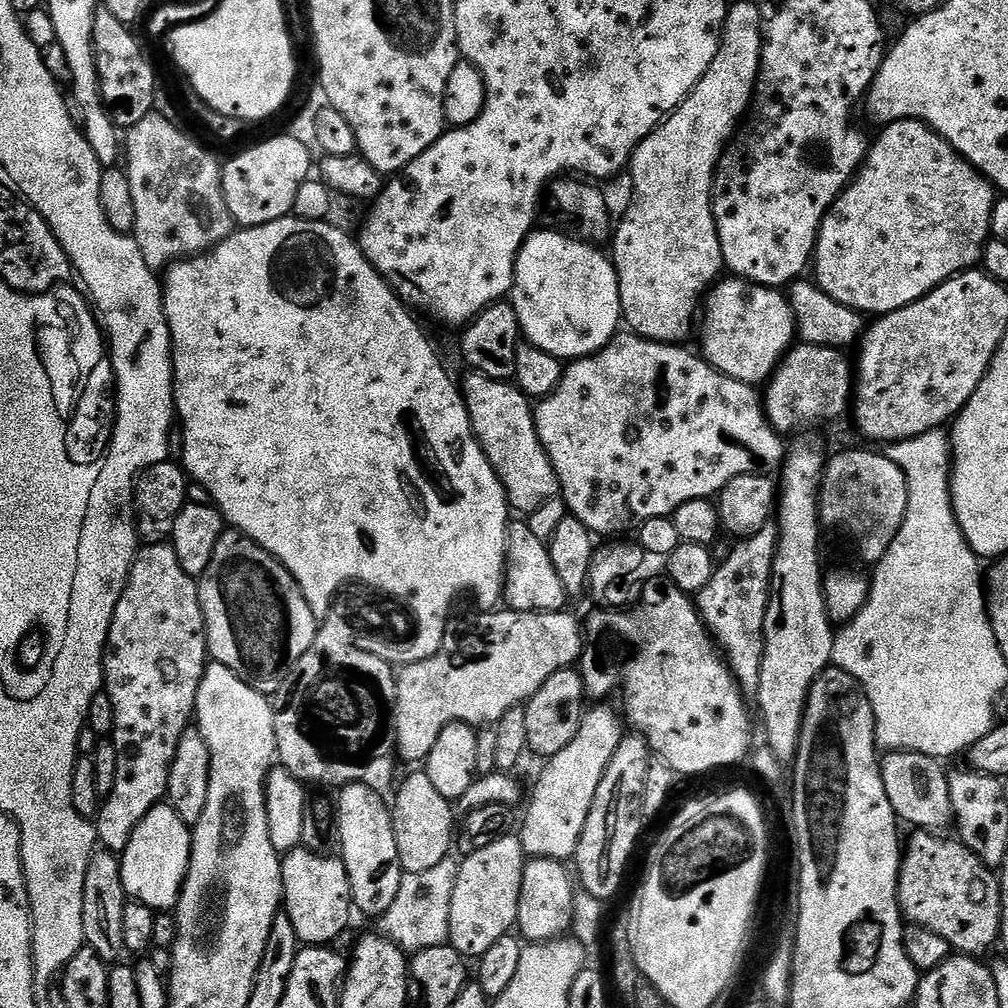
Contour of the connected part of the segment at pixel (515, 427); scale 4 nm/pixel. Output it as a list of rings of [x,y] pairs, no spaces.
[[[468,370],[465,373],[462,395],[470,414],[472,433],[490,466],[494,466],[509,505],[521,514],[538,510],[542,502],[553,499],[560,492],[560,480],[538,438],[533,401],[515,383],[495,380],[481,372]]]

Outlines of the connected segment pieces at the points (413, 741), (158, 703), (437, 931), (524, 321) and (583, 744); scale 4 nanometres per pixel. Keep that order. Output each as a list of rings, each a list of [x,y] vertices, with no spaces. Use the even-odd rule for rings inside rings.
[[[493,610],[480,612],[480,620],[460,620],[449,623],[440,648],[422,662],[403,665],[396,678],[396,702],[392,706],[394,748],[408,764],[423,765],[438,734],[451,724],[494,726],[506,710],[519,708],[554,674],[572,668],[584,649],[584,630],[581,621],[575,620],[568,610],[558,612],[513,612]]]
[[[171,543],[148,544],[145,548],[143,545],[136,553],[126,586],[118,598],[118,606],[114,610],[114,618],[110,622],[110,634],[104,647],[104,688],[110,698],[110,702],[113,704],[114,710],[114,726],[110,739],[114,750],[118,750],[118,774],[114,774],[114,790],[108,796],[103,797],[100,811],[94,817],[94,823],[97,841],[107,851],[113,854],[123,854],[130,842],[130,838],[134,834],[134,830],[138,826],[138,822],[142,822],[142,818],[146,818],[146,814],[150,814],[150,810],[154,810],[154,806],[167,797],[170,766],[174,762],[174,754],[178,750],[178,742],[182,738],[182,734],[193,723],[196,715],[198,686],[204,677],[204,669],[208,667],[209,663],[208,635],[204,629],[204,615],[200,605],[200,589],[197,581],[186,574],[184,561],[178,558],[178,554],[172,549]]]
[[[444,857],[442,862],[432,866],[430,870],[404,873],[402,882],[399,883],[398,895],[391,903],[390,910],[377,919],[379,935],[387,937],[408,954],[447,943],[450,901],[459,868],[459,861],[453,858]]]
[[[555,230],[533,231],[527,242],[522,246],[522,250],[516,259],[516,273],[514,274],[514,282],[512,283],[512,291],[510,293],[510,303],[512,309],[518,314],[518,322],[520,323],[520,331],[523,339],[529,344],[538,346],[538,350],[546,350],[546,354],[557,356],[562,362],[571,362],[581,360],[584,356],[592,356],[595,352],[600,352],[615,336],[618,335],[618,329],[621,327],[622,317],[620,315],[620,283],[618,282],[618,274],[616,266],[612,263],[607,255],[604,256],[599,247],[584,244],[580,240],[572,240],[565,236],[562,232]]]
[[[600,702],[597,708],[589,707],[578,726],[578,734],[570,738],[566,750],[558,750],[547,761],[544,773],[528,800],[528,809],[524,812],[524,825],[518,828],[518,835],[524,855],[538,860],[558,860],[568,862],[576,855],[576,847],[582,838],[590,806],[594,806],[594,794],[598,794],[598,782],[610,766],[618,742],[626,734],[626,724],[621,713],[610,705]]]

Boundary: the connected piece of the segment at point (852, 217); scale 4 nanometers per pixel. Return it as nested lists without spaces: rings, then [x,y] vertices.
[[[895,120],[892,124],[883,125],[879,129],[880,137],[871,141],[868,155],[856,174],[855,180],[845,188],[844,193],[832,203],[832,208],[820,223],[820,237],[816,240],[814,253],[814,268],[816,276],[814,283],[829,296],[845,304],[847,308],[854,308],[861,314],[875,314],[884,316],[894,310],[902,310],[916,300],[930,294],[940,284],[946,283],[953,276],[975,269],[984,259],[984,245],[990,239],[990,214],[994,202],[998,198],[997,189],[987,180],[978,169],[966,158],[962,158],[948,143],[938,135],[931,126],[922,120]]]

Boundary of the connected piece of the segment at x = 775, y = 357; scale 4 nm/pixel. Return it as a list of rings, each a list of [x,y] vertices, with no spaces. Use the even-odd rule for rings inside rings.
[[[724,278],[711,289],[703,305],[698,340],[699,336],[700,344],[704,347],[702,355],[713,368],[738,382],[760,386],[772,377],[788,349],[793,347],[797,339],[796,319],[792,316],[792,305],[783,291],[767,288],[765,284],[754,284],[750,280]]]

